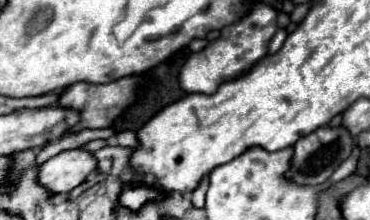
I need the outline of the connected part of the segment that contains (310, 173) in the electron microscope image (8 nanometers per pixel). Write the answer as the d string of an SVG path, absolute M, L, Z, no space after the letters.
M322 126L322 128L314 130L314 134L308 134L306 138L300 138L294 144L294 154L292 154L288 170L284 172L284 178L298 186L318 186L318 184L326 182L334 174L334 170L350 156L352 142L354 142L352 136L342 126L338 126L338 128Z

